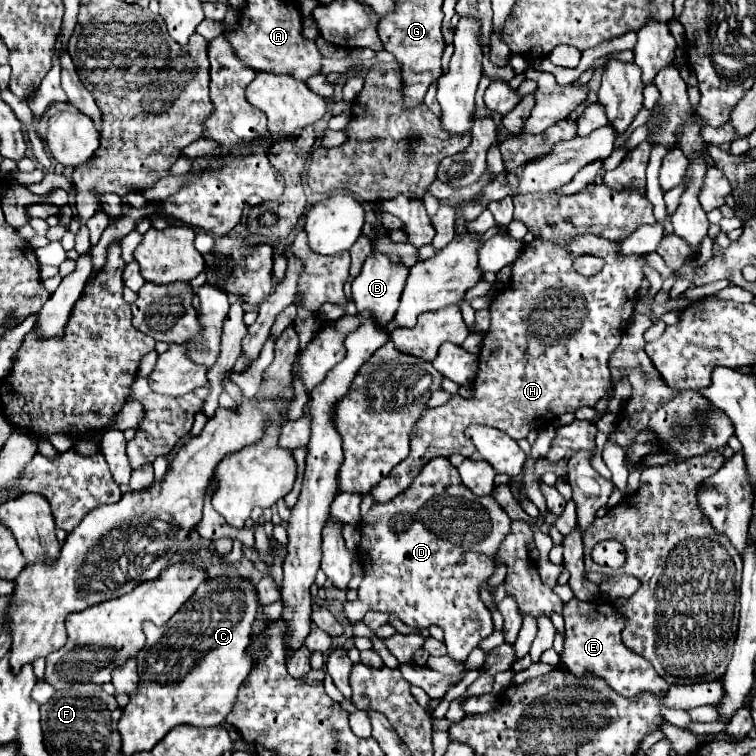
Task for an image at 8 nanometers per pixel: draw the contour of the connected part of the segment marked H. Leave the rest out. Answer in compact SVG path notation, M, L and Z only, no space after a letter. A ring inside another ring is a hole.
M578 237L570 245L572 253L589 253L606 260L604 271L594 277L584 277L572 269L572 253L560 249L558 245L546 241L528 243L518 259L512 263L512 283L492 297L490 313L492 323L488 333L484 335L480 349L478 373L474 379L474 397L464 399L454 395L450 403L434 409L424 409L424 417L420 425L416 425L416 433L412 433L412 449L410 455L392 469L392 473L376 485L370 495L374 503L388 503L400 493L404 493L416 473L442 453L442 457L450 457L460 453L464 457L472 457L474 445L464 437L464 429L472 423L482 423L506 431L512 439L526 437L532 429L540 429L546 423L554 421L558 415L576 411L578 407L594 407L598 399L602 399L610 391L610 369L608 359L614 349L620 345L620 335L630 321L636 305L636 291L640 287L642 275L642 259L638 255L618 257L618 245L610 245L610 241L598 237Z

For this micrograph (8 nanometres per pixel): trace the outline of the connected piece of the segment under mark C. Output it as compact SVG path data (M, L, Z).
M220 575L202 583L194 595L180 607L180 611L162 627L144 623L146 645L138 653L140 661L140 685L130 695L130 703L118 721L118 731L122 737L122 753L150 751L168 729L188 723L196 727L216 727L230 713L236 703L236 695L244 679L252 669L252 657L246 655L246 647L252 635L252 621L256 619L258 601L256 591L250 581L238 575Z

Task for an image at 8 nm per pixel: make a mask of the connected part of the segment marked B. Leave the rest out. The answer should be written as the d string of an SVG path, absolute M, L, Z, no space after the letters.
M372 245L372 255L364 261L362 273L352 283L352 297L356 301L358 311L368 309L376 317L378 325L386 325L394 317L394 313L398 309L398 301L400 301L402 289L406 285L406 279L408 279L408 267L402 261L392 261L388 255L380 253Z

